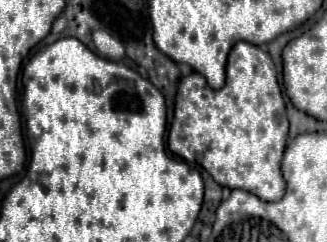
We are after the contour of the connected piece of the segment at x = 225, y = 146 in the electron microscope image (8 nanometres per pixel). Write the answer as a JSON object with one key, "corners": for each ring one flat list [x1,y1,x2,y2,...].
{"corners":[[237,42,229,52,223,88,209,88,199,72,181,78,167,146,185,162,203,166,217,184,241,188,273,202,285,194,281,158,287,146,287,130,289,120,271,56,259,46]]}

